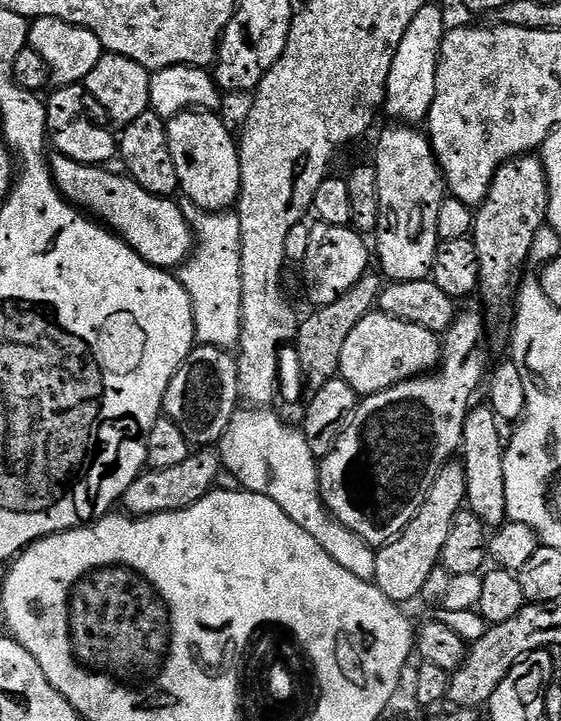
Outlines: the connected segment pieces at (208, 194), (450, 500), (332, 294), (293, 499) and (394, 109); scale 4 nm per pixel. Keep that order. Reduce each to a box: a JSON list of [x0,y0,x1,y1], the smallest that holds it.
[[167,110,242,212],[374,462,466,606],[302,222,370,308],[222,407,370,574],[383,2,445,126]]

